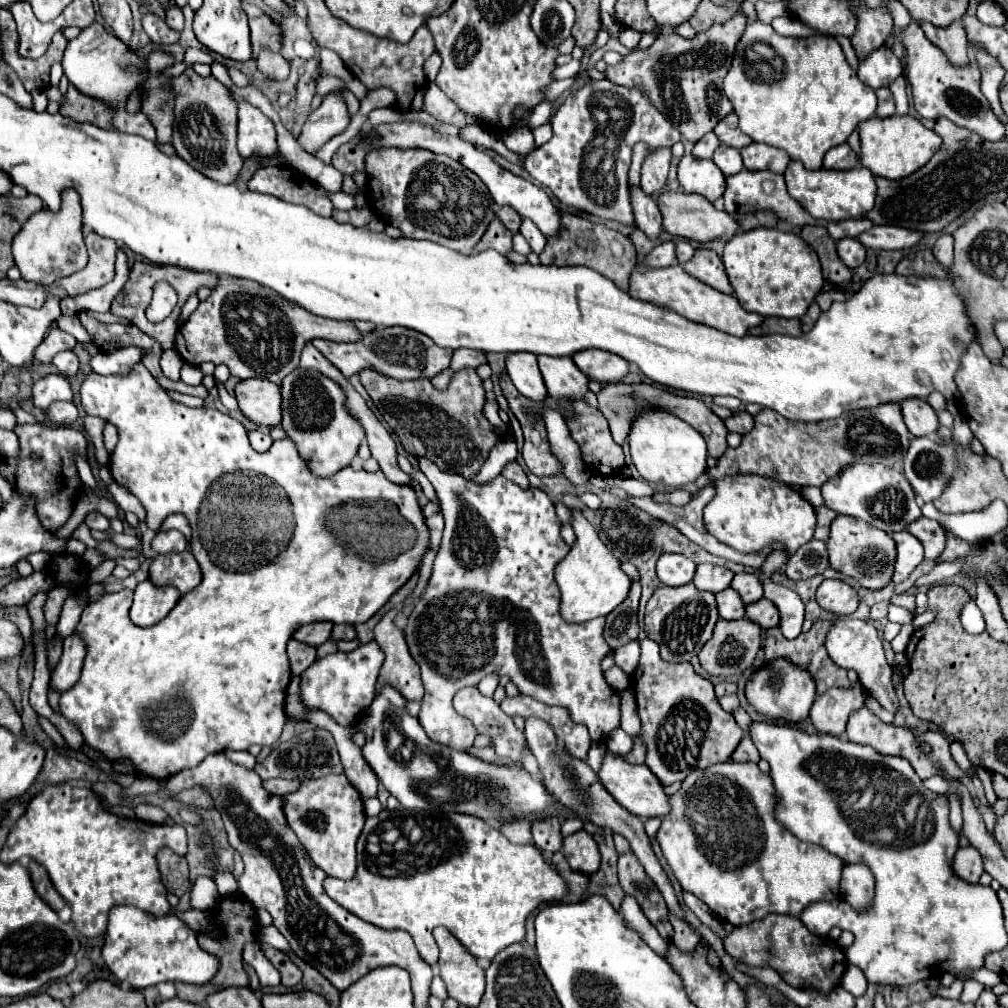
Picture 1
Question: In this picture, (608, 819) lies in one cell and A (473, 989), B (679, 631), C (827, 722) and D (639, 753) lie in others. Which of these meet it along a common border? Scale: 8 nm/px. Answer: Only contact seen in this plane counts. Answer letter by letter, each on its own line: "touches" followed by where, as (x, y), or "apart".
A: apart
B: apart
C: apart
D: apart

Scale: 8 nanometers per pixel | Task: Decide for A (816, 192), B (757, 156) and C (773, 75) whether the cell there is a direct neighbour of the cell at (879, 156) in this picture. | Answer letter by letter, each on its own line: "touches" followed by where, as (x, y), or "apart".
A: touches (867, 169)
B: apart
C: touches (863, 120)

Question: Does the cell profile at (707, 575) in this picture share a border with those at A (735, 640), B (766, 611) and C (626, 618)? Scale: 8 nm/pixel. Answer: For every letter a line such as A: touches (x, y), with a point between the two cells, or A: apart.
A: apart
B: apart
C: apart

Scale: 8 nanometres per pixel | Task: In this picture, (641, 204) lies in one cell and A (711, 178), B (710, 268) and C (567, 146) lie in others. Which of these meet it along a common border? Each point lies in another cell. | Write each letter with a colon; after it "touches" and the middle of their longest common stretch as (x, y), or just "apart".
A: apart
B: apart
C: touches (631, 205)

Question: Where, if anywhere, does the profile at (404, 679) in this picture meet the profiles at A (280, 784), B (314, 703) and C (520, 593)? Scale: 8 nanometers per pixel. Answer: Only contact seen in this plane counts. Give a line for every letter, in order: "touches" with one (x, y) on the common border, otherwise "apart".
A: apart
B: touches (381, 664)
C: touches (417, 665)

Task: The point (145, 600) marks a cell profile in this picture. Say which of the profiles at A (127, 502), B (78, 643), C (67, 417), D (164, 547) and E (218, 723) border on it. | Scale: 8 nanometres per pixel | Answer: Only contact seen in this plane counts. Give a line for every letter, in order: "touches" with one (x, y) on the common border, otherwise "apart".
A: apart
B: apart
C: apart
D: apart
E: touches (154, 623)

